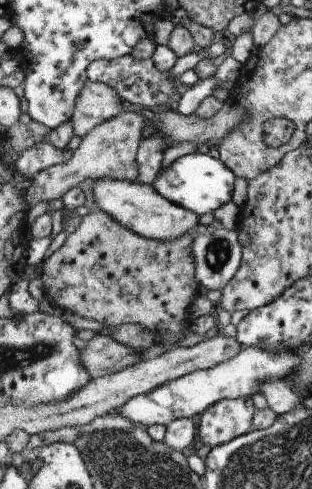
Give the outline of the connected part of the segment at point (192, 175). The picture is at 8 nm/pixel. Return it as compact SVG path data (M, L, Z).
M205 150L186 154L175 160L156 176L153 186L172 203L195 211L198 215L214 213L233 199L237 175L221 159L214 159Z

